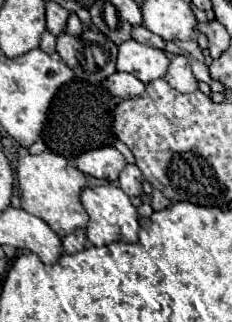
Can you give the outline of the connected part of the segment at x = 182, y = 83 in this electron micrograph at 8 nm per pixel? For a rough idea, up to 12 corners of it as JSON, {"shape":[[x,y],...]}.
{"shape":[[175,56],[165,80],[177,92],[199,88],[185,56]]}

